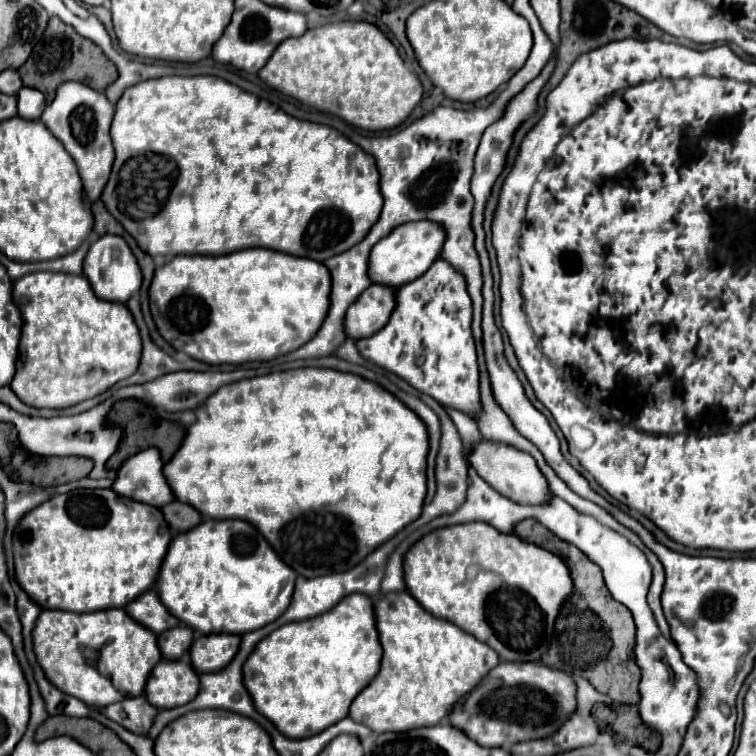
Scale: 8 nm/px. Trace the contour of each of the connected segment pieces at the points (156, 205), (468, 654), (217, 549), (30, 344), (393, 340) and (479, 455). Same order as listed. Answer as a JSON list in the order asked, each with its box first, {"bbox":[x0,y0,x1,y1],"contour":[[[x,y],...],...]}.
[{"bbox":[102,76,382,262],"contour":[[[162,76],[138,82],[124,90],[120,102],[116,104],[116,114],[112,120],[112,140],[116,150],[116,160],[112,166],[110,182],[104,188],[102,200],[112,210],[116,220],[126,228],[128,234],[134,236],[138,246],[150,256],[176,256],[176,254],[228,254],[240,248],[272,248],[278,252],[288,252],[292,256],[308,256],[316,262],[324,262],[334,254],[342,254],[344,250],[358,244],[368,230],[374,226],[376,218],[382,210],[382,194],[380,194],[380,174],[376,170],[376,160],[370,158],[360,146],[354,146],[350,138],[340,134],[334,128],[324,124],[298,120],[284,110],[276,108],[264,98],[256,94],[244,92],[242,88],[216,78],[216,76]]]},{"bbox":[350,592,500,734],"contour":[[[408,592],[386,594],[378,598],[374,606],[376,606],[380,642],[384,648],[382,666],[380,672],[374,676],[374,680],[360,692],[360,696],[354,698],[350,706],[350,716],[354,722],[368,726],[376,734],[404,732],[440,724],[444,718],[448,718],[454,704],[462,696],[466,696],[500,662],[498,654],[490,646],[478,642],[472,634],[460,630],[458,626],[432,616]]]},{"bbox":[158,520,298,634],"contour":[[[204,520],[200,526],[178,534],[158,574],[158,594],[170,614],[200,634],[246,634],[258,630],[284,614],[292,602],[298,574],[280,560],[266,538],[246,520]]]},{"bbox":[10,272,142,408],"contour":[[[34,272],[14,282],[14,302],[22,310],[24,326],[18,350],[16,374],[10,384],[22,402],[36,408],[70,408],[82,400],[106,392],[116,382],[132,376],[140,366],[142,338],[126,304],[96,298],[84,276],[62,272]]]},{"bbox":[356,258,482,420],"contour":[[[438,258],[426,274],[398,288],[396,308],[388,324],[380,332],[356,340],[356,348],[364,360],[400,376],[418,392],[436,398],[442,406],[460,410],[476,420],[482,414],[482,402],[470,324],[472,300],[466,290],[466,278],[450,262]]]},{"bbox":[470,440,552,506],"contour":[[[484,440],[472,450],[470,464],[474,464],[474,468],[482,480],[486,480],[492,488],[496,488],[502,496],[510,498],[512,502],[540,506],[540,504],[546,504],[552,496],[548,480],[544,478],[544,474],[536,466],[534,458],[530,454],[524,454],[524,452],[512,448],[512,446]]]}]

